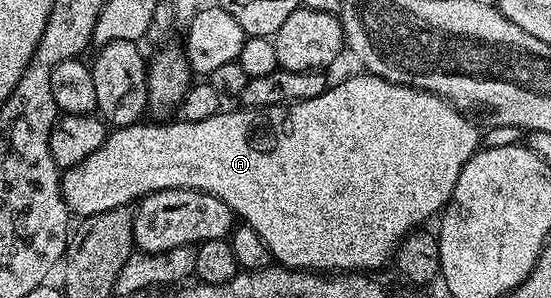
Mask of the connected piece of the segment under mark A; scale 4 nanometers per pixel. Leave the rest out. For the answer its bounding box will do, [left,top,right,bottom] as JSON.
[61,73,480,273]

